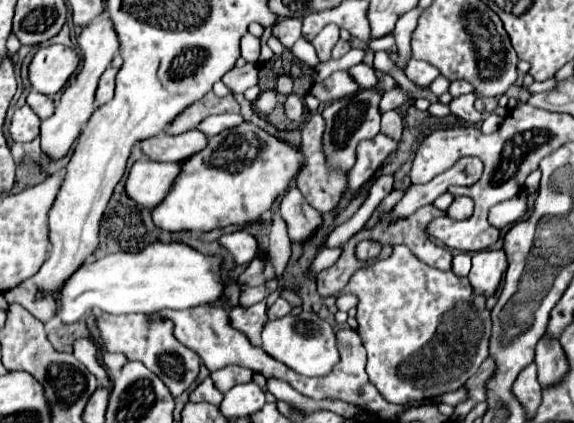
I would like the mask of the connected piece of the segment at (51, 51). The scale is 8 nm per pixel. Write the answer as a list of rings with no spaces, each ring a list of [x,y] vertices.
[[[65,45],[41,47],[29,65],[29,81],[33,91],[53,97],[63,89],[77,65],[79,57],[73,49]]]

